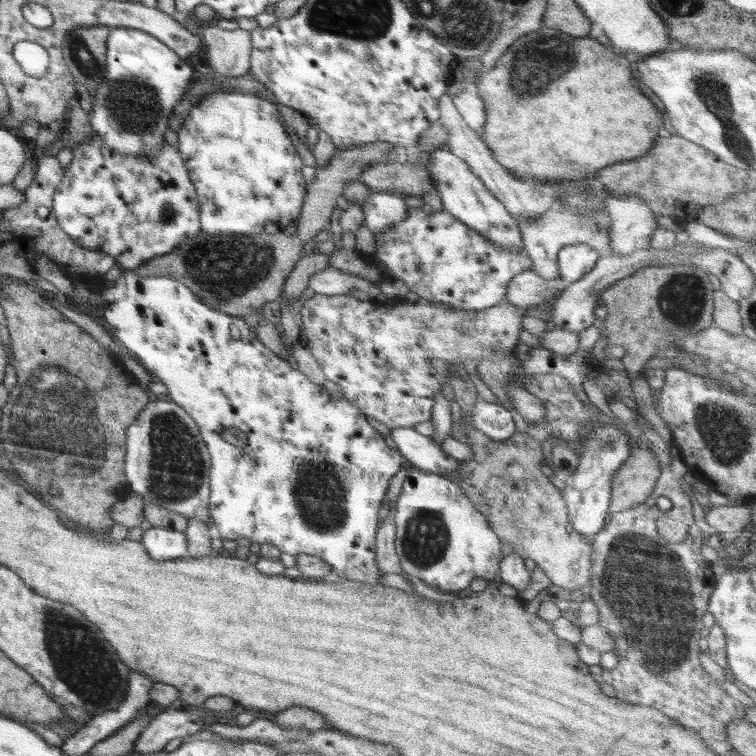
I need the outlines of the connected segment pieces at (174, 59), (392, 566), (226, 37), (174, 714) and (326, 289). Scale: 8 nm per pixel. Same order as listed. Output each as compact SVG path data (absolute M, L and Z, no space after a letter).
M116 27L109 29L106 43L105 74L104 81L92 92L92 110L90 110L90 131L95 133L104 144L114 148L120 154L128 156L142 156L153 162L154 154L164 144L164 134L168 130L168 118L172 116L172 110L180 100L184 100L186 90L190 88L198 71L186 64L175 52L166 46L161 40L134 28Z
M388 515L380 524L375 535L376 565L383 574L396 573L402 575L403 573L399 556L395 551L395 535L394 517Z
M190 14L187 26L200 34L208 49L208 69L212 78L244 76L251 68L251 32L242 28L226 30L208 24Z
M167 708L150 721L144 728L140 738L134 742L134 751L152 754L162 751L173 738L181 739L202 728L203 714L193 710Z
M328 267L326 270L312 275L308 281L308 287L315 293L334 296L346 295L352 288L368 290L368 288L372 288L372 283L368 284L366 279L358 275L351 275L335 267Z

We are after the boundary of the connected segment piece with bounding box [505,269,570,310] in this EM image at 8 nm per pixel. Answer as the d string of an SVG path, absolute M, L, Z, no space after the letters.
M528 269L510 280L506 287L505 302L520 309L533 309L543 300L550 301L558 297L569 284L562 278L544 280Z

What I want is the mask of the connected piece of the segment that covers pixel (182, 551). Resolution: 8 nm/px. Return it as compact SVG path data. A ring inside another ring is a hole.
M164 527L145 530L142 543L146 553L157 561L184 558L188 555L189 543L185 532Z

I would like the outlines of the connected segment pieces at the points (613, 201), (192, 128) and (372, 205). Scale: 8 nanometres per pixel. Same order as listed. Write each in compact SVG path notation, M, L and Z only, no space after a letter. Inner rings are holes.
M614 196L605 202L610 216L609 254L632 254L650 247L652 233L658 228L654 212L638 196Z
M215 91L207 92L207 94L196 104L192 106L188 118L184 120L184 124L180 126L180 130L177 131L178 136L178 150L179 154L182 154L182 160L184 160L184 166L190 174L190 180L196 188L199 201L199 221L201 224L201 230L205 233L220 234L220 233L266 233L274 234L280 233L283 229L292 224L294 220L297 220L300 216L300 209L302 208L306 196L306 184L307 181L302 175L302 168L304 168L304 162L300 159L300 155L296 152L296 148L292 145L292 140L288 132L286 132L286 126L283 124L283 117L281 116L278 108L272 102L264 100L254 94L244 94L244 92L225 92Z
M372 191L369 198L361 205L361 209L366 228L374 235L404 220L409 212L405 197L388 191Z

